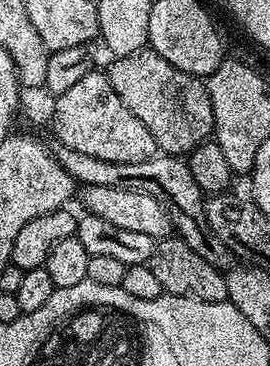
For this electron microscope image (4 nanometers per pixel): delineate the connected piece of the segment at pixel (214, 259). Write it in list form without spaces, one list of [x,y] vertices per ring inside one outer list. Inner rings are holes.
[[[56,144],[53,149],[55,158],[69,171],[80,186],[96,185],[97,187],[125,187],[125,191],[145,191],[145,195],[153,195],[171,220],[172,230],[180,241],[193,247],[205,263],[227,271],[236,264],[235,254],[213,235],[207,218],[207,203],[201,187],[193,180],[186,160],[175,155],[156,155],[141,163],[113,163],[105,159],[97,159],[97,155],[84,155],[81,151],[73,151],[73,147]]]

